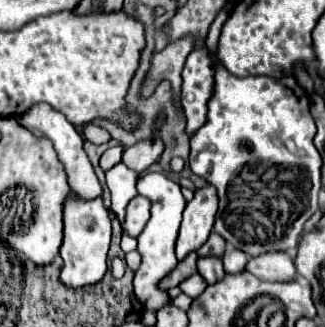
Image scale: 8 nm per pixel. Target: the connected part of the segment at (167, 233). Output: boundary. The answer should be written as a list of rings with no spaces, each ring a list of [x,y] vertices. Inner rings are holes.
[[[149,172],[147,176],[139,178],[137,190],[141,196],[149,198],[153,202],[153,206],[151,206],[151,218],[149,218],[145,230],[141,232],[141,236],[137,237],[137,250],[141,255],[141,264],[133,278],[134,294],[147,310],[159,310],[159,308],[171,304],[167,290],[161,290],[159,282],[177,266],[175,240],[177,240],[179,224],[181,224],[181,212],[185,208],[185,198],[181,194],[181,186],[159,172]]]

